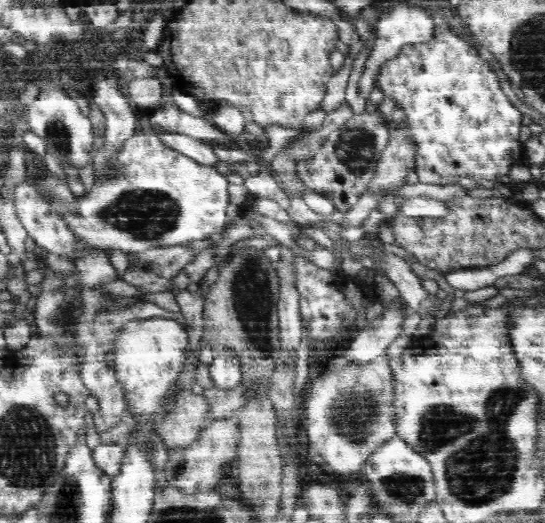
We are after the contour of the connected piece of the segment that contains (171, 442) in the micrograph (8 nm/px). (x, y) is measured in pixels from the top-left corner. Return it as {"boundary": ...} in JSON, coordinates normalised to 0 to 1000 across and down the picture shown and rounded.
{"boundary":[[[369,748],[332,751],[310,797],[288,813],[288,830],[308,862],[317,862],[321,855],[347,855],[363,843],[367,824],[383,811],[380,778],[383,765],[369,757]]]}

